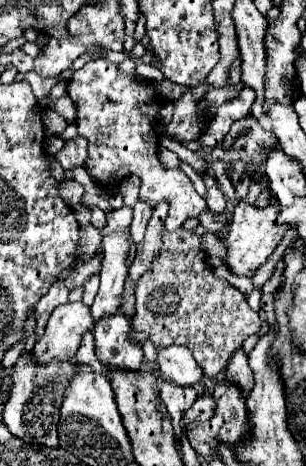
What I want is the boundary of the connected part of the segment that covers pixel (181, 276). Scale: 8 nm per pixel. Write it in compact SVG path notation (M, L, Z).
M183 227L165 233L161 255L153 261L151 271L137 281L135 299L135 329L149 333L157 349L169 345L189 347L211 379L225 371L233 349L261 327L259 315L247 305L245 295L215 275L201 247L201 235Z

